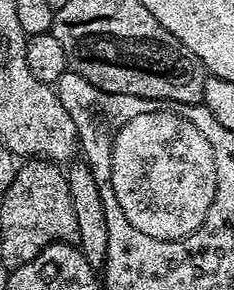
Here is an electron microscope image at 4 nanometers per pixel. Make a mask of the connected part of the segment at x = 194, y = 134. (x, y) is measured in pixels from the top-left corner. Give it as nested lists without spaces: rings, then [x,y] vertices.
[[[148,111],[128,118],[115,135],[111,184],[125,218],[154,239],[179,241],[204,222],[216,194],[216,160],[205,136],[176,111]]]

